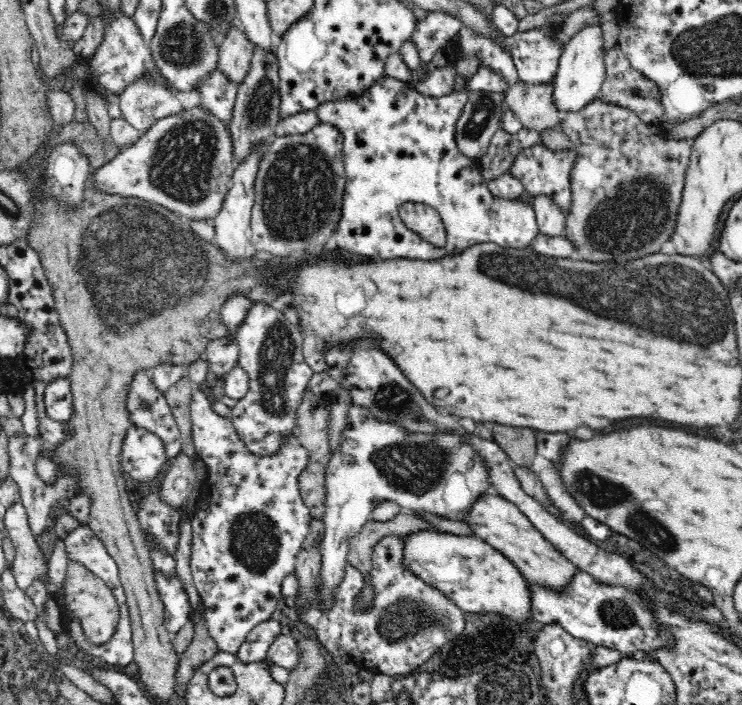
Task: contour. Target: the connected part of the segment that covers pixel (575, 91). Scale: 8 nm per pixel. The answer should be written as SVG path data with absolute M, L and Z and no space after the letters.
M586 23L586 26L565 44L553 80L553 104L560 116L580 112L598 99L606 77L605 53L600 25Z

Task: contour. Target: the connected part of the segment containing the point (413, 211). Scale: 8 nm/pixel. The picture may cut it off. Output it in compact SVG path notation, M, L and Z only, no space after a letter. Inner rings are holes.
M406 202L400 209L405 225L436 247L446 244L446 229L438 211L426 204Z

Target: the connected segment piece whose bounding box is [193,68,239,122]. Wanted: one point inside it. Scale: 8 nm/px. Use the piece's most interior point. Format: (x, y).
(217, 94)

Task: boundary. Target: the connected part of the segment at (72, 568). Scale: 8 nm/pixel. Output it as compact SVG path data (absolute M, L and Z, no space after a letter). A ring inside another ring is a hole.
M69 561L68 563L67 576L61 584L63 607L68 611L67 616L72 621L80 623L89 646L95 647L108 643L110 638L113 638L116 628L119 627L120 620L119 610L115 606L109 587L80 562Z

